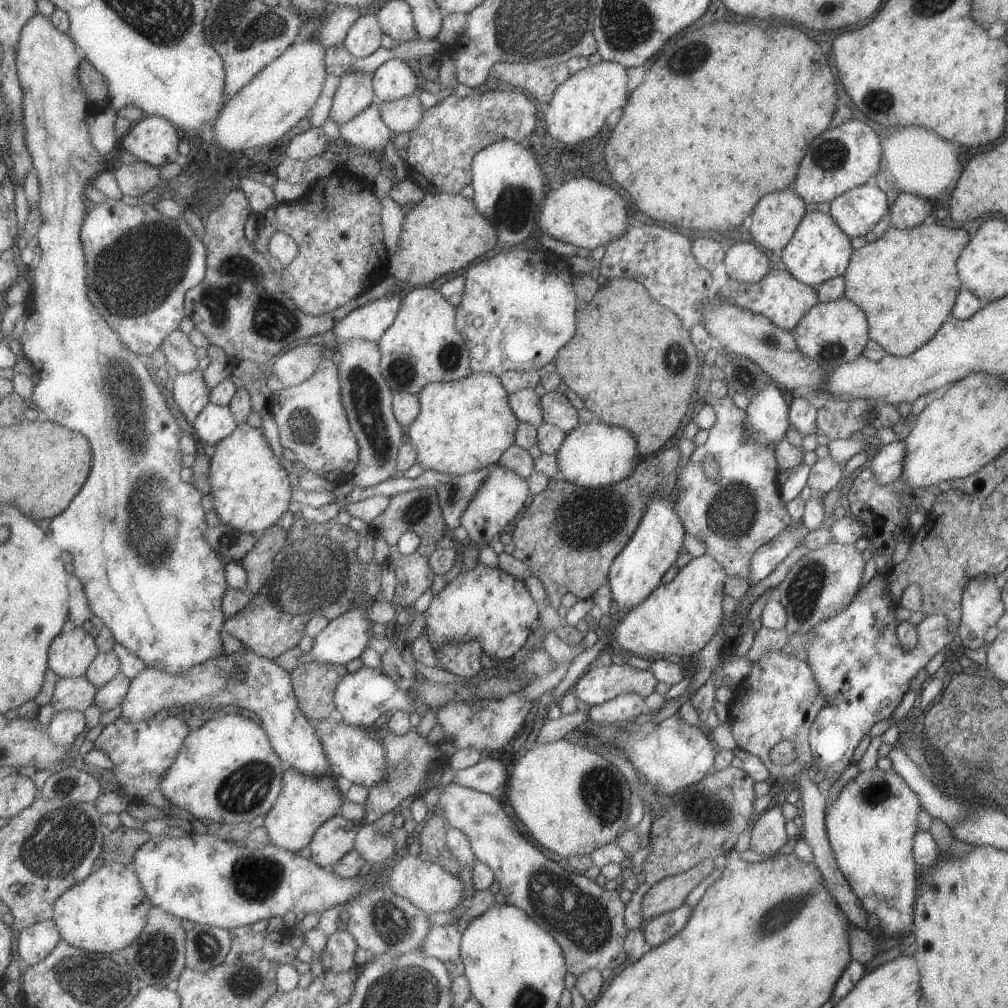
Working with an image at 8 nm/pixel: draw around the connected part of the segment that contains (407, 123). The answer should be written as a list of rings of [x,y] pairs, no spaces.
[[[419,96],[403,97],[396,101],[381,103],[385,124],[389,125],[394,133],[410,133],[424,118],[426,106]]]

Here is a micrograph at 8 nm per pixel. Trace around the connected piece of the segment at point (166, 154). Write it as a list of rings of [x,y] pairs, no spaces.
[[[149,115],[123,135],[121,144],[139,161],[160,167],[183,161],[179,155],[179,144],[183,138],[170,120]]]

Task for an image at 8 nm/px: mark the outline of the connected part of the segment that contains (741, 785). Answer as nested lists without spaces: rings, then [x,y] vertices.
[[[729,766],[705,774],[702,779],[674,792],[669,798],[659,798],[655,794],[661,804],[661,811],[651,818],[648,842],[651,850],[640,870],[644,882],[637,885],[630,901],[625,904],[624,925],[627,931],[641,929],[644,922],[640,915],[640,902],[653,884],[662,878],[685,872],[702,860],[721,858],[733,849],[737,836],[755,816],[753,800],[756,796],[753,784],[753,780],[744,771]]]

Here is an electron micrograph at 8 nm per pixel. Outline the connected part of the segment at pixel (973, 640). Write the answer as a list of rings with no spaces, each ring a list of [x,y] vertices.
[[[985,575],[981,580],[973,577],[965,583],[960,598],[960,623],[957,644],[971,650],[983,645],[987,628],[996,626],[1005,611],[994,577]]]

